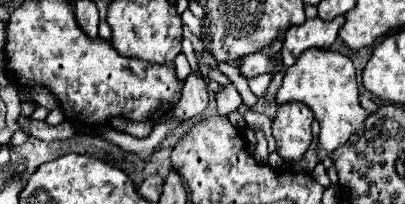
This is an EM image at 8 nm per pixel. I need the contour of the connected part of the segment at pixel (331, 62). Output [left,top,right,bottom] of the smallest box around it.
[277,48,369,162]

